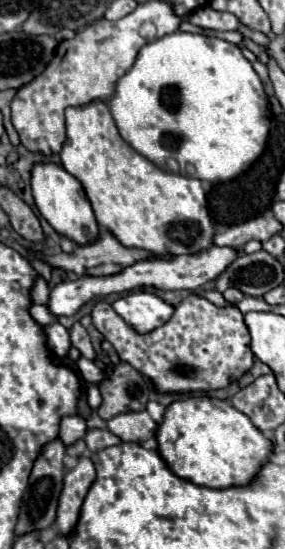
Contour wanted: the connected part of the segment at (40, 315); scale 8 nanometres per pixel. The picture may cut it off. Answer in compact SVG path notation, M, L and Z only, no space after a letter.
M31 305L29 311L31 311L31 317L33 317L37 323L41 323L41 325L49 325L49 323L55 323L55 321L57 321L57 319L47 311L45 305Z

